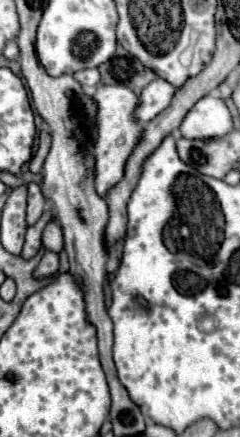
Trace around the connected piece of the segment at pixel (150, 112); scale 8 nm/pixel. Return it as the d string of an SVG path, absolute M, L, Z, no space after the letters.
M156 78L154 82L150 82L140 94L140 108L136 110L138 120L150 122L152 118L156 118L164 108L168 108L174 92L176 88L170 86L170 82L166 82L164 78Z

